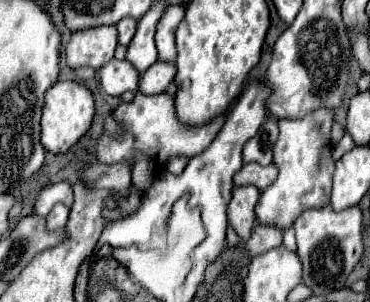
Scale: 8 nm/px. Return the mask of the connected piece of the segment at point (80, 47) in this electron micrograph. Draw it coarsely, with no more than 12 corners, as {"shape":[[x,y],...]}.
{"shape":[[116,27],[72,33],[72,69],[104,67],[118,45]]}

